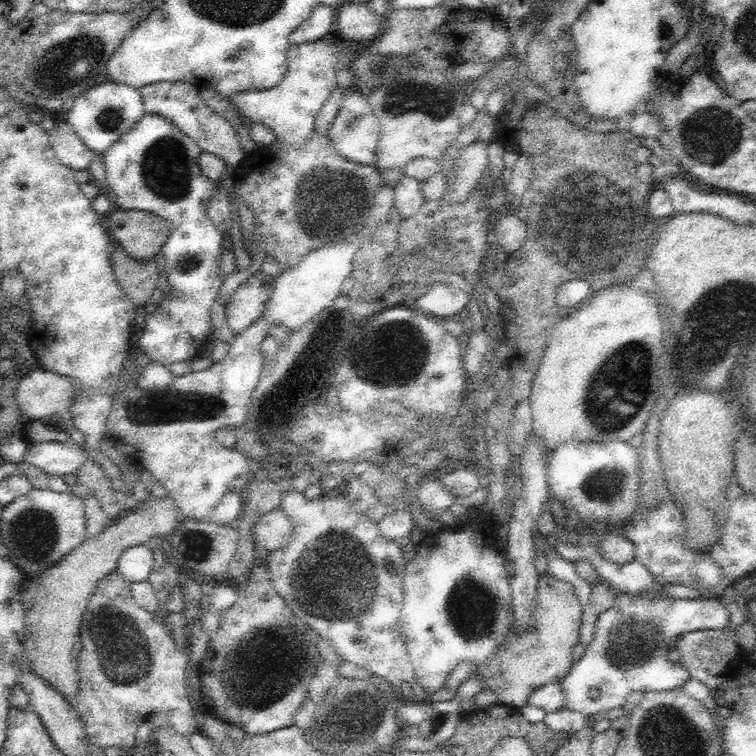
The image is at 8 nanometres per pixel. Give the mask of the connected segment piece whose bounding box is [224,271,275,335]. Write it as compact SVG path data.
M262 271L252 273L252 276L231 294L224 312L227 324L234 335L244 332L262 316L274 280L274 277L267 276Z

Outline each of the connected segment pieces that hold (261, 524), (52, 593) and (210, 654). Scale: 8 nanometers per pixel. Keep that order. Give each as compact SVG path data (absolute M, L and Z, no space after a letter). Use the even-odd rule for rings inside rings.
M282 510L268 512L254 526L256 551L269 554L287 546L293 535L292 522Z
M165 493L159 497L151 495L126 517L109 523L99 536L87 539L54 566L40 572L38 578L22 587L20 597L26 612L23 658L32 674L45 680L67 701L74 702L76 694L80 692L74 644L79 636L82 618L94 587L109 572L115 570L118 557L124 550L148 544L149 539L155 535L169 537L182 519L182 513Z
M266 563L253 567L245 582L235 584L238 597L230 608L222 611L218 629L211 633L204 662L200 664L201 692L210 700L210 713L216 718L242 728L248 735L269 733L294 725L294 714L309 698L308 686L314 672L323 663L316 640L318 633L298 620L286 601L272 585L272 575Z

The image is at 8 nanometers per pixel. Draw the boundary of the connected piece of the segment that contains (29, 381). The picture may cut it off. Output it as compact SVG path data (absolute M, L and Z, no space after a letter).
M35 367L20 379L15 395L25 420L40 420L52 414L67 416L75 386L65 376Z

